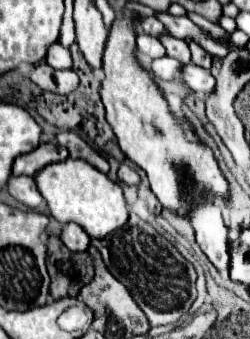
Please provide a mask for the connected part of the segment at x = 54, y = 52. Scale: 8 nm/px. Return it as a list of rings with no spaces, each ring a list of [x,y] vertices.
[[[56,42],[56,46],[52,46],[52,50],[48,50],[48,56],[46,56],[46,62],[56,68],[56,70],[70,70],[72,68],[72,58],[70,58],[70,52],[60,44]]]

